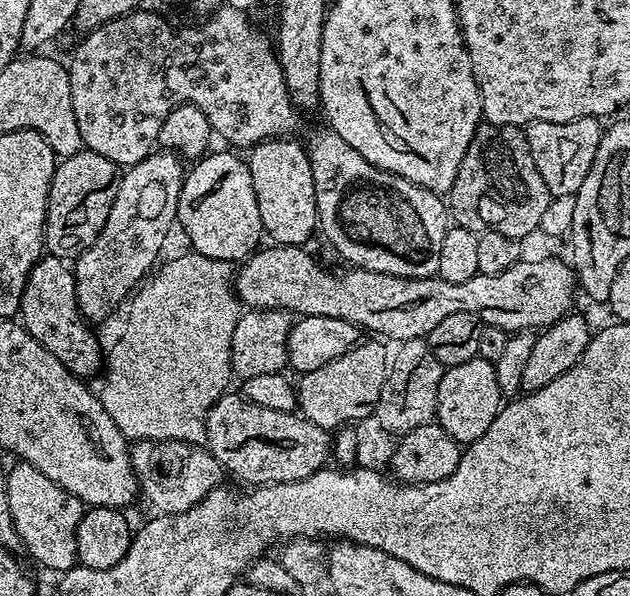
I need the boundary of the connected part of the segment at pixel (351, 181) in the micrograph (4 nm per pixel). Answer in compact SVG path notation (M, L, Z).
M329 129L316 132L311 137L310 143L308 142L308 150L310 153L310 164L312 165L312 181L316 185L318 226L321 234L326 234L327 241L347 259L347 264L350 267L363 267L369 271L388 273L396 277L404 277L405 279L428 279L437 276L438 266L440 265L440 245L444 241L444 233L448 226L448 203L439 192L424 189L396 173L388 173L384 169L372 165L372 161L364 161L364 157L360 157L360 153L356 153L356 149L352 149L352 145L348 145L348 141L344 141L344 137L340 137L335 131Z

